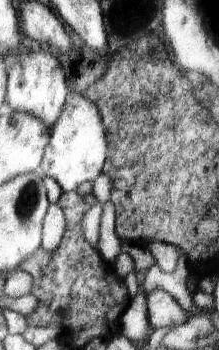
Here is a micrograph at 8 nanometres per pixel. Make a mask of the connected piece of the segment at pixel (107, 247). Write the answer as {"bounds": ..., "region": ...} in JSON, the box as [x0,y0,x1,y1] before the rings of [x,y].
{"bounds":[96,200,120,265],"region":[[[111,200],[102,203],[98,242],[96,249],[107,258],[109,264],[114,265],[115,257],[120,252],[120,237],[115,229],[116,213]]]}

